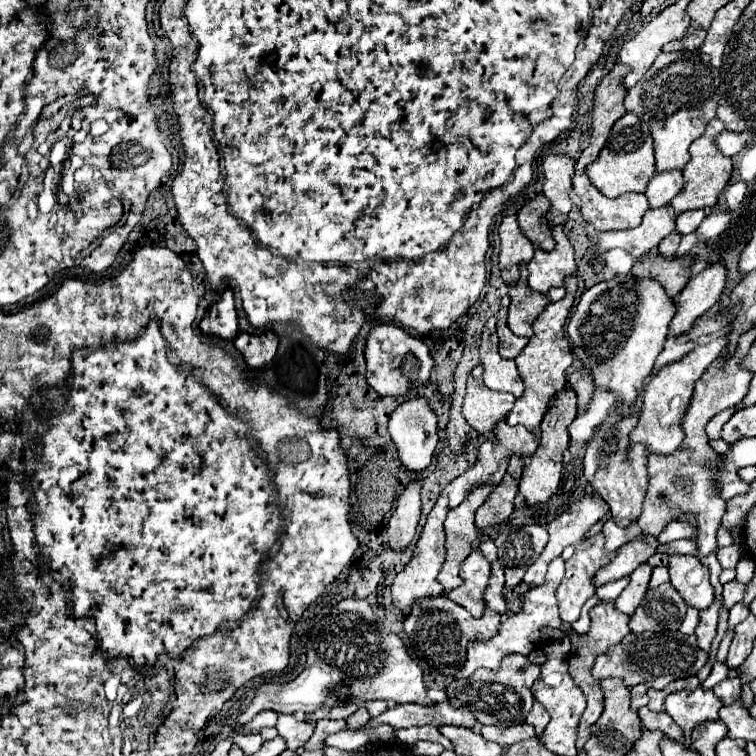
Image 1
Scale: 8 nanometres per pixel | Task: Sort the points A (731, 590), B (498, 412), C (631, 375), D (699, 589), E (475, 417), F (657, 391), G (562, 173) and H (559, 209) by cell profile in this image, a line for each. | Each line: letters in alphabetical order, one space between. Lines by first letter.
A
B E
C
D
F
G H

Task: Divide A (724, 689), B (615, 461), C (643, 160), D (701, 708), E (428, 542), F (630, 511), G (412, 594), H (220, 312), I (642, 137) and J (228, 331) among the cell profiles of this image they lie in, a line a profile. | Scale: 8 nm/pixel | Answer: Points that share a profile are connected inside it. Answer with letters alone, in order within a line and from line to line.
A
B F
C I
D
E G
H J

